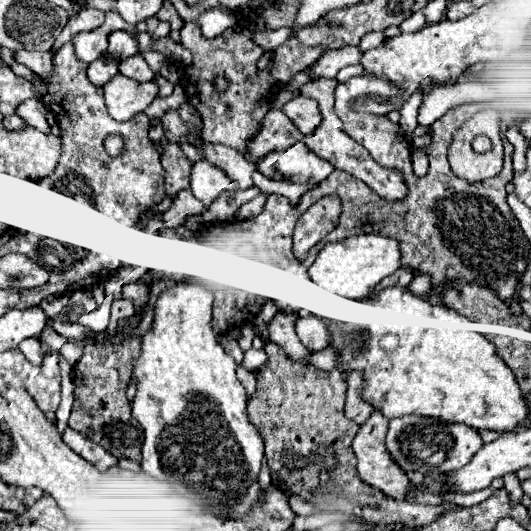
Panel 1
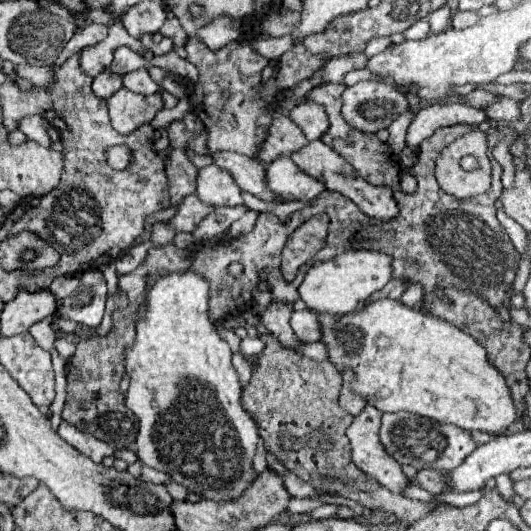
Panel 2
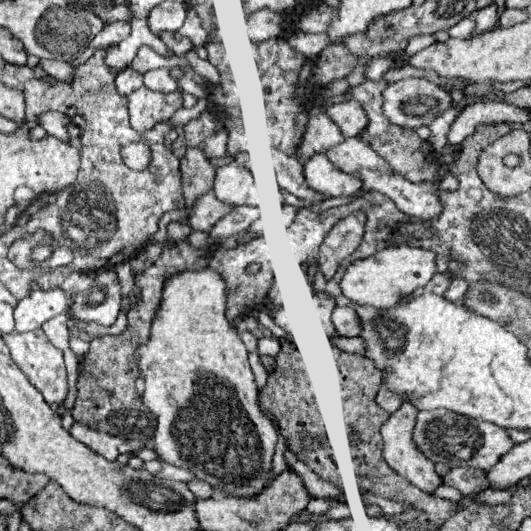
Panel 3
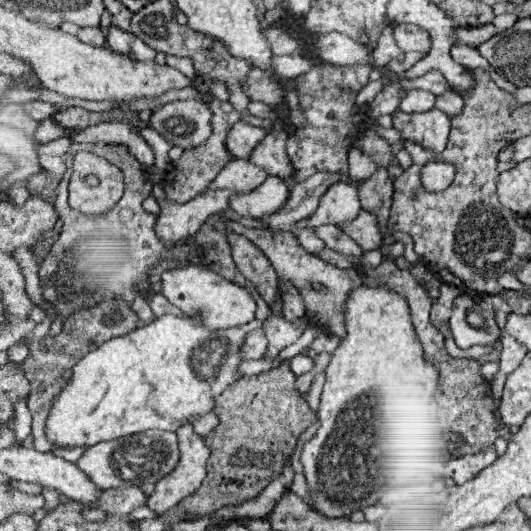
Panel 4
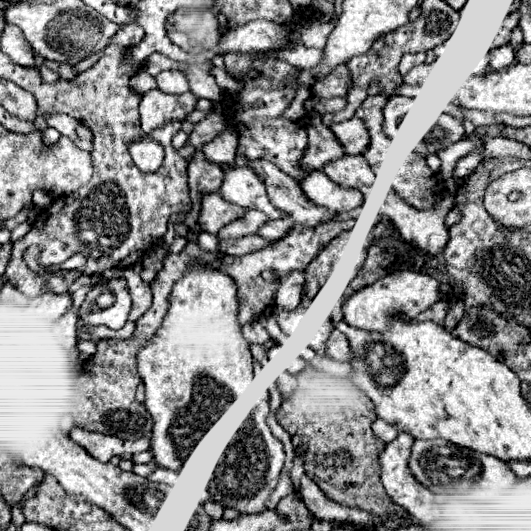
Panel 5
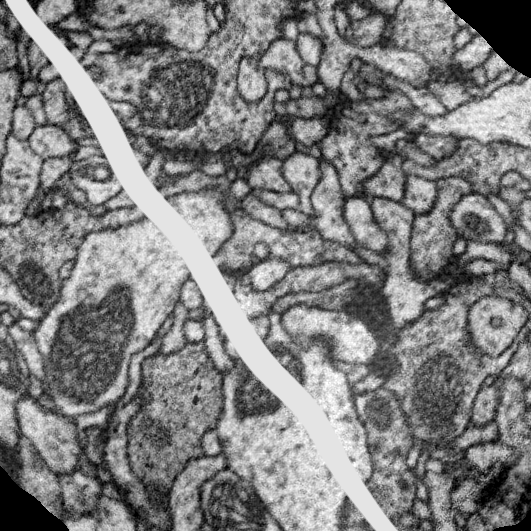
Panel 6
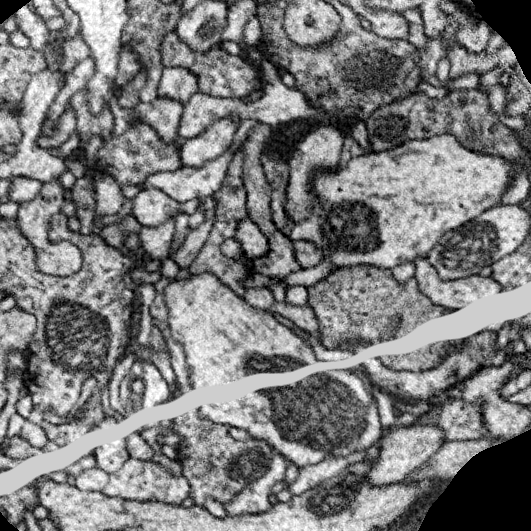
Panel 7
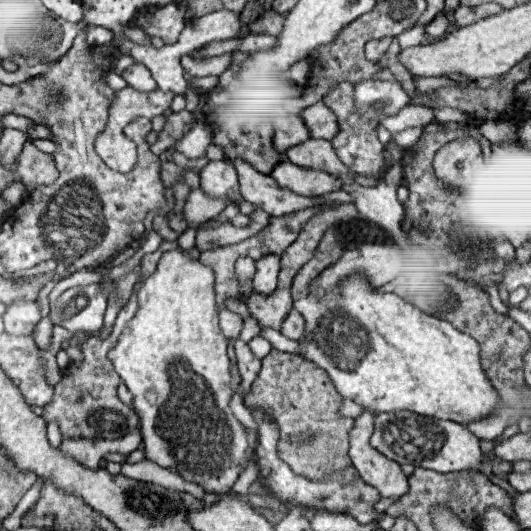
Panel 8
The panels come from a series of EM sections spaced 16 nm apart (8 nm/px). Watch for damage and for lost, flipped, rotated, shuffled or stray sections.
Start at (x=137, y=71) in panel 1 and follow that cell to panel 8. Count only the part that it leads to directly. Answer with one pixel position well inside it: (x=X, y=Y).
(x=139, y=76)

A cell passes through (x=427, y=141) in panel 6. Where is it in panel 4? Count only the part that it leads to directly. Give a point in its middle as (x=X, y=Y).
(x=258, y=88)

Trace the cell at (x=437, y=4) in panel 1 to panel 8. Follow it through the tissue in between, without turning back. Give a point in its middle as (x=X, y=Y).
(x=437, y=30)

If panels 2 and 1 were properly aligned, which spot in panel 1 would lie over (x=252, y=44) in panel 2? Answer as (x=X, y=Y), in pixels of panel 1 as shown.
(x=247, y=34)

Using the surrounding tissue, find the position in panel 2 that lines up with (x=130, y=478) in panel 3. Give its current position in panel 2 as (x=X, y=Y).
(x=114, y=481)

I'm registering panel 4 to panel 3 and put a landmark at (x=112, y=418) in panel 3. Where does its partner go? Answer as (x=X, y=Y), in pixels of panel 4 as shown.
(x=458, y=441)

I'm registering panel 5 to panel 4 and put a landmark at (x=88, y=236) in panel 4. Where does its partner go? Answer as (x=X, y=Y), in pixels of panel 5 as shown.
(x=514, y=250)

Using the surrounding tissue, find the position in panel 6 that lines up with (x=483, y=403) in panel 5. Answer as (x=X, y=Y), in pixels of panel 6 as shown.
(x=310, y=481)

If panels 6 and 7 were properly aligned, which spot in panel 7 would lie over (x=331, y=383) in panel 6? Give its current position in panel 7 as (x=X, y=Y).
(x=361, y=173)

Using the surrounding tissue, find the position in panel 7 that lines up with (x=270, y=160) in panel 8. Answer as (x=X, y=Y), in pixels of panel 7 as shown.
(x=173, y=153)

